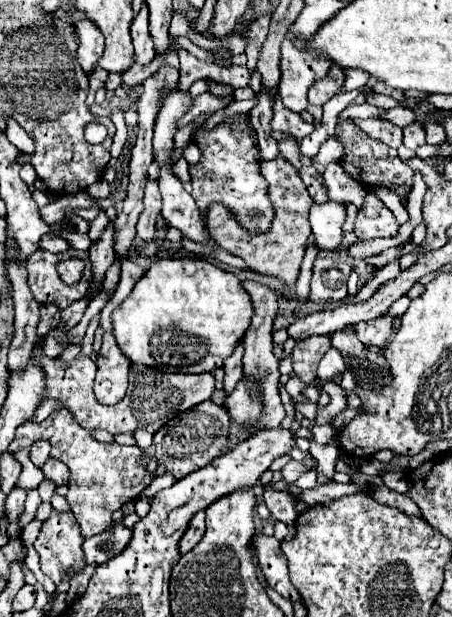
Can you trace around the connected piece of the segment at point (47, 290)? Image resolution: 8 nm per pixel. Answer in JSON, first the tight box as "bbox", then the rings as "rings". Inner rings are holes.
{"bbox":[28,249,93,307],"rings":[[[38,249],[36,255],[30,255],[28,263],[28,285],[38,303],[58,303],[58,307],[68,307],[74,299],[82,299],[86,295],[86,279],[93,275],[92,264],[85,260],[85,273],[82,279],[74,285],[66,285],[56,271],[56,265],[64,255],[52,255],[44,249]]]}

